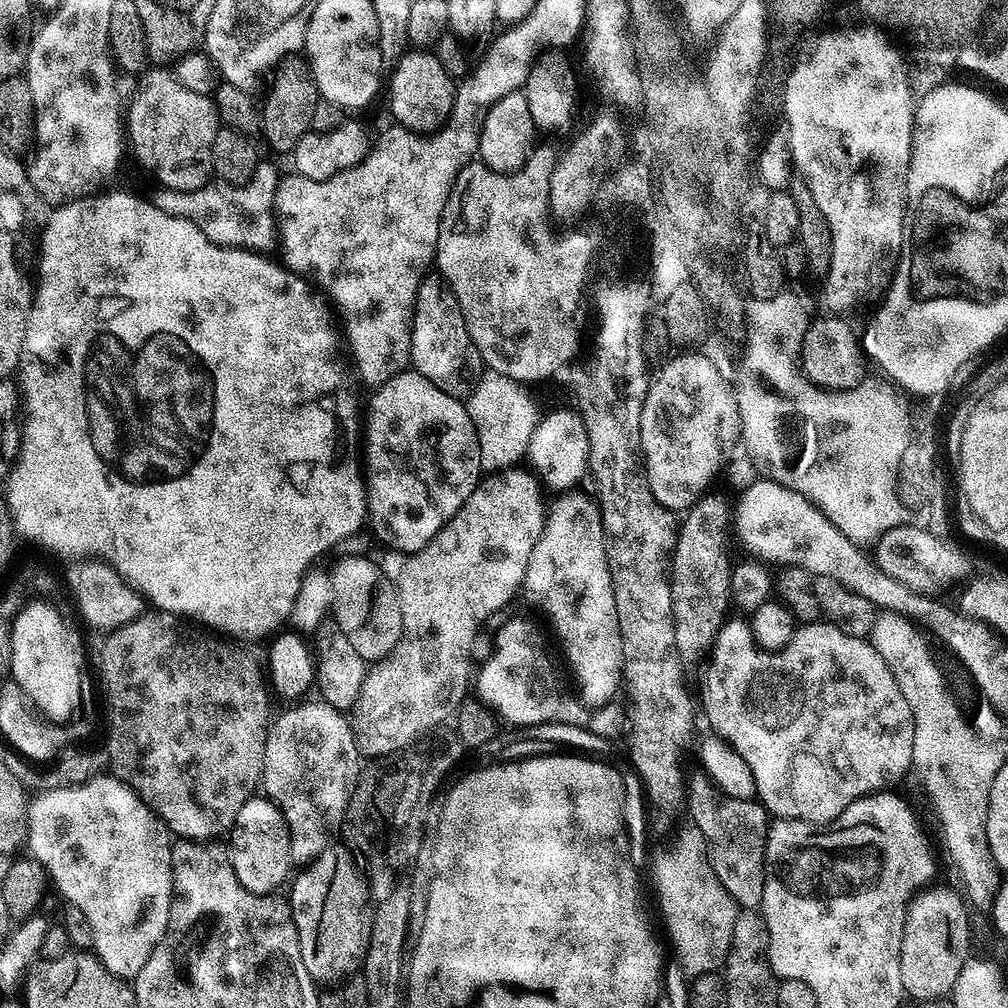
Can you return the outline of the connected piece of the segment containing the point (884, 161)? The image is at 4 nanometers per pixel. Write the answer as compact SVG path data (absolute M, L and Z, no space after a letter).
M866 26L866 27L865 27L865 28L863 28L863 30L862 30L862 32L858 32L858 31L856 31L856 30L854 30L854 32L853 32L853 33L852 33L852 34L851 34L851 35L850 35L850 34L846 34L846 35L845 35L845 36L836 36L836 37L833 37L833 38L832 38L832 40L825 40L825 42L824 42L824 44L822 44L822 45L821 45L821 46L820 46L820 49L819 49L819 52L816 52L816 54L815 54L815 55L814 55L814 56L812 56L812 59L811 59L811 60L808 60L808 63L807 63L807 64L802 64L802 65L801 65L801 66L800 66L800 68L798 68L798 69L796 69L796 73L795 73L795 76L792 76L792 80L790 80L790 81L789 81L789 86L788 86L788 116L792 116L792 120L791 120L791 125L790 125L790 128L789 128L789 130L790 130L790 133L789 133L789 135L788 135L788 136L789 136L789 138L788 138L788 141L789 141L789 147L790 147L790 151L791 151L791 153L792 153L792 162L793 162L793 165L794 165L794 168L795 168L795 171L796 171L796 172L797 172L797 173L799 173L799 175L800 175L800 176L801 176L801 177L802 177L802 178L803 178L803 179L804 179L804 181L805 181L805 182L806 182L806 183L807 183L807 184L808 184L808 185L809 185L809 186L810 186L810 194L814 194L814 202L818 202L818 210L822 210L822 218L824 218L824 219L825 219L825 220L826 220L826 222L827 222L827 223L828 223L828 233L829 233L829 234L830 234L830 238L831 238L831 239L832 239L832 248L831 248L831 250L830 250L830 251L828 251L828 273L827 273L827 274L826 274L826 275L824 275L824 276L823 276L823 277L822 277L822 284L824 284L824 304L825 304L825 306L826 306L826 307L828 307L828 308L825 308L825 309L827 309L827 311L828 311L828 312L829 312L829 313L832 313L832 314L848 314L848 313L844 313L844 312L852 312L852 311L854 311L854 310L855 310L855 308L864 308L864 307L866 307L866 306L867 306L867 304L872 304L872 303L873 303L873 304L872 304L872 305L875 305L875 304L876 304L876 303L877 303L877 302L879 302L879 301L881 301L881 300L883 300L883 299L884 299L884 293L885 293L885 292L887 292L887 290L888 290L888 286L889 286L889 284L891 284L891 283L892 283L892 278L893 278L893 276L895 276L895 274L896 274L896 265L897 265L897 264L899 264L899 262L900 262L900 252L901 252L901 251L902 251L902 249L903 249L903 248L904 248L904 234L905 234L905 231L906 231L906 213L907 213L907 211L908 211L908 171L909 171L909 170L910 170L910 158L911 158L911 157L912 157L912 129L913 129L913 128L915 128L915 127L916 127L916 118L915 118L915 115L914 115L914 114L913 114L913 113L912 113L912 111L911 111L911 108L909 108L909 94L908 94L908 88L907 88L907 84L906 84L906 83L905 83L905 81L904 81L904 68L902 68L902 67L901 67L901 65L900 65L900 60L899 60L899 56L897 56L897 54L896 54L896 52L894 52L894 51L892 51L892 49L890 49L890 48L888 48L888 46L887 46L887 45L886 45L886 44L885 44L885 39L883 39L883 38L882 38L882 34L881 34L881 33L880 33L880 30L879 30L879 28L877 28L877 27L875 27L875 26Z

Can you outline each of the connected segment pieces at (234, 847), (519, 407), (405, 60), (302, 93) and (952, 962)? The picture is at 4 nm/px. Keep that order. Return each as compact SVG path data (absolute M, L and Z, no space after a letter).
M253 794L250 799L242 806L242 810L238 810L238 818L230 829L230 837L232 836L232 844L228 848L228 857L234 866L234 874L238 878L238 882L242 882L242 886L246 886L246 890L250 890L259 896L267 896L285 887L286 881L289 879L290 871L293 867L292 855L290 854L290 838L288 837L288 823L284 821L284 815L280 812L280 807L269 800L263 794Z
M485 369L473 385L465 407L479 444L480 467L486 472L500 472L513 467L528 451L530 438L540 421L541 409L523 385L492 369Z
M409 50L391 69L392 77L386 80L388 108L397 125L411 132L427 134L436 131L452 113L454 77L442 66L440 57L432 50Z
M292 54L281 60L271 76L272 85L268 88L268 97L265 98L264 104L262 100L260 108L260 127L262 136L268 139L270 147L288 154L298 142L298 138L305 136L312 127L314 106L318 99L316 83L308 68L307 59L300 54Z
M929 886L917 891L916 895L912 897L902 934L902 954L900 955L902 986L905 997L912 999L913 996L917 1002L943 1000L951 997L954 982L958 982L958 974L970 955L970 912L964 909L965 897L959 891L956 893L952 888L936 887Z

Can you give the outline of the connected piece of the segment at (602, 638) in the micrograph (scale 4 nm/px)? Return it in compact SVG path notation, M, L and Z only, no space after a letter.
M568 490L557 498L556 501L551 501L550 507L546 512L546 519L544 521L544 529L538 538L538 542L534 546L534 550L530 554L530 562L526 566L526 574L524 575L524 583L522 585L522 596L525 596L538 611L544 612L544 616L548 619L547 627L553 628L556 631L556 636L560 639L560 648L568 655L568 668L573 672L572 676L576 679L576 688L584 695L584 700L589 706L599 706L609 703L610 698L618 692L618 681L622 676L622 667L624 665L624 655L622 654L622 638L620 633L616 631L618 618L616 617L616 603L614 602L614 586L612 585L612 569L608 559L608 549L604 539L604 527L600 521L599 507L591 495L583 496L580 490Z

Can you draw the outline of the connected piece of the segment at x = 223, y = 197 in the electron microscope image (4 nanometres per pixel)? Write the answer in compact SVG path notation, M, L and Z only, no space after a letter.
M257 163L254 174L244 184L226 184L223 182L209 182L198 190L179 192L173 188L161 187L160 192L151 193L150 199L158 206L158 210L166 210L166 214L174 214L178 218L186 218L210 238L210 242L221 244L227 248L247 248L249 252L269 251L268 247L275 245L278 240L278 221L275 214L276 188L282 179L279 172L272 164Z

